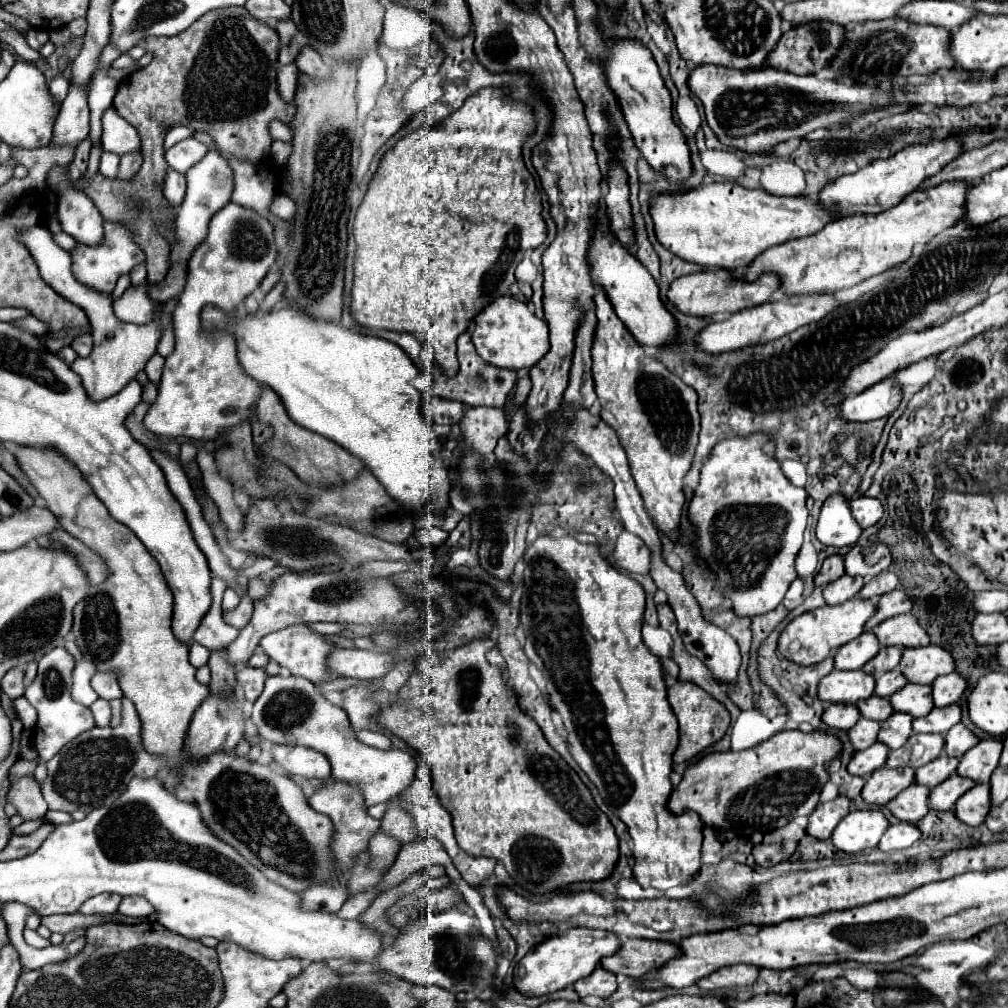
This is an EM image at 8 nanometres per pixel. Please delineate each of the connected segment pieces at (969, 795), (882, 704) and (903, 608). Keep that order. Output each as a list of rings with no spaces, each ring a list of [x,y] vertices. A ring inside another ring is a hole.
[[[976,784],[954,806],[956,816],[968,826],[980,826],[992,808],[990,784]]]
[[[872,694],[870,698],[866,698],[866,700],[860,702],[860,714],[864,718],[872,718],[872,720],[884,722],[886,718],[890,718],[894,714],[894,708],[892,708],[892,704],[890,704],[888,698]]]
[[[898,586],[898,590],[892,590],[890,594],[882,594],[880,602],[878,602],[878,614],[874,614],[874,618],[870,618],[870,622],[866,624],[866,630],[874,628],[876,624],[880,624],[886,618],[904,614],[912,610],[912,598],[906,594],[906,590],[902,586]]]

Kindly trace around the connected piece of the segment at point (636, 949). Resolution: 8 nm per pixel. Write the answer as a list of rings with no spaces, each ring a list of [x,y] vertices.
[[[632,938],[622,944],[622,950],[602,960],[602,966],[612,974],[624,974],[630,978],[644,978],[650,970],[662,968],[672,958],[682,956],[680,944],[674,942],[650,942],[646,938]]]

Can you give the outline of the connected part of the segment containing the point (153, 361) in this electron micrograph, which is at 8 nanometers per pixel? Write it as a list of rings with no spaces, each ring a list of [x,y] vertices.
[[[154,354],[148,362],[146,362],[146,368],[144,372],[148,374],[148,380],[152,384],[158,384],[160,382],[160,374],[162,374],[162,366],[164,366],[164,358],[160,354]]]

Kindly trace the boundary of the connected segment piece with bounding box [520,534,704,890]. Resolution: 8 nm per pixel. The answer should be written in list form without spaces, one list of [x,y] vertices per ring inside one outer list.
[[[542,534],[540,538],[536,538],[526,548],[522,560],[524,560],[524,596],[522,596],[522,608],[520,608],[520,622],[524,628],[524,652],[530,658],[530,662],[534,662],[536,668],[546,678],[546,690],[550,694],[550,704],[562,716],[564,728],[568,732],[568,750],[570,750],[572,758],[586,772],[590,782],[598,788],[606,806],[628,826],[628,834],[634,840],[632,854],[636,858],[636,864],[634,864],[636,882],[642,888],[656,888],[656,890],[668,890],[668,888],[686,884],[694,876],[694,872],[700,868],[702,826],[704,824],[700,822],[700,816],[692,810],[684,810],[682,814],[674,814],[668,810],[668,798],[674,790],[674,786],[670,782],[670,774],[672,774],[672,754],[678,746],[678,720],[676,720],[676,716],[670,708],[668,696],[666,696],[668,692],[666,692],[662,662],[658,656],[654,656],[646,648],[646,644],[642,642],[642,636],[640,636],[642,614],[644,614],[644,590],[642,590],[642,586],[636,580],[632,580],[630,576],[620,574],[608,560],[604,560],[598,544],[580,542],[572,534],[566,534],[562,538],[552,538],[550,534]]]

